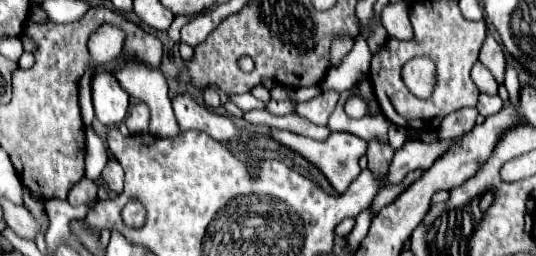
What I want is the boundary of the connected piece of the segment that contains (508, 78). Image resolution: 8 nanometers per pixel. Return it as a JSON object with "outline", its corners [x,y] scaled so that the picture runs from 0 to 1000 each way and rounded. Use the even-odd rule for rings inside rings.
{"outline":[[[944,246],[944,277],[940,277],[940,332],[951,363],[951,402],[966,402],[966,355],[970,355],[970,324],[966,324],[966,285],[959,270],[955,246]]]}

